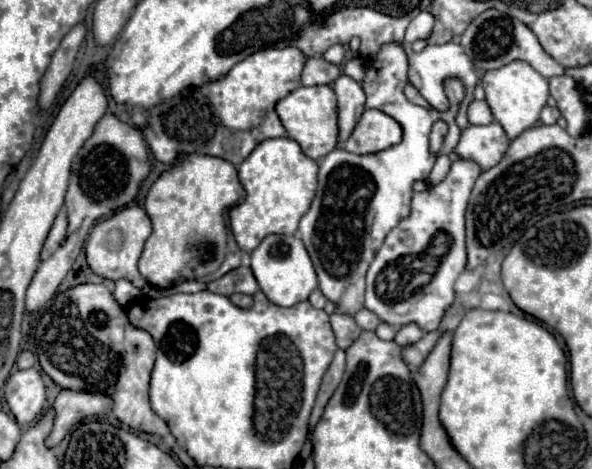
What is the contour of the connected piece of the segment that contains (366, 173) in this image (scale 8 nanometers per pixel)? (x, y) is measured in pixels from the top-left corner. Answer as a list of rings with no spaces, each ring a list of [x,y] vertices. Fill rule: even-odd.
[[[384,44],[380,52],[366,62],[366,76],[362,88],[366,92],[366,108],[376,108],[392,116],[402,126],[402,142],[366,156],[354,156],[342,148],[332,150],[320,160],[318,190],[310,210],[300,220],[300,238],[314,262],[318,274],[318,288],[336,304],[338,312],[354,316],[364,306],[366,270],[374,260],[386,234],[404,218],[410,216],[412,184],[426,180],[436,158],[450,154],[460,138],[460,128],[454,120],[456,108],[464,96],[464,86],[458,78],[450,80],[450,110],[438,112],[434,108],[414,106],[406,102],[406,56],[400,44]],[[436,120],[448,124],[448,138],[444,138],[442,152],[430,152],[430,128]]]

